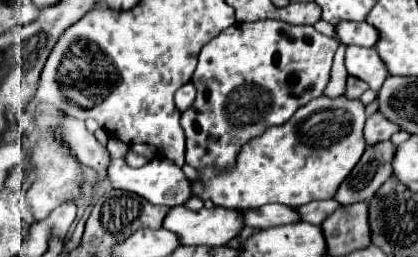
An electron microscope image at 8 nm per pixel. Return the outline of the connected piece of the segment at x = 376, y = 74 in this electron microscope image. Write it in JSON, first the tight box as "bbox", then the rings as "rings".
{"bbox":[346,46,390,92],"rings":[[[348,46],[346,48],[346,70],[348,74],[368,82],[368,86],[378,92],[384,80],[390,76],[386,64],[378,56],[376,48],[362,48],[362,46]]]}

